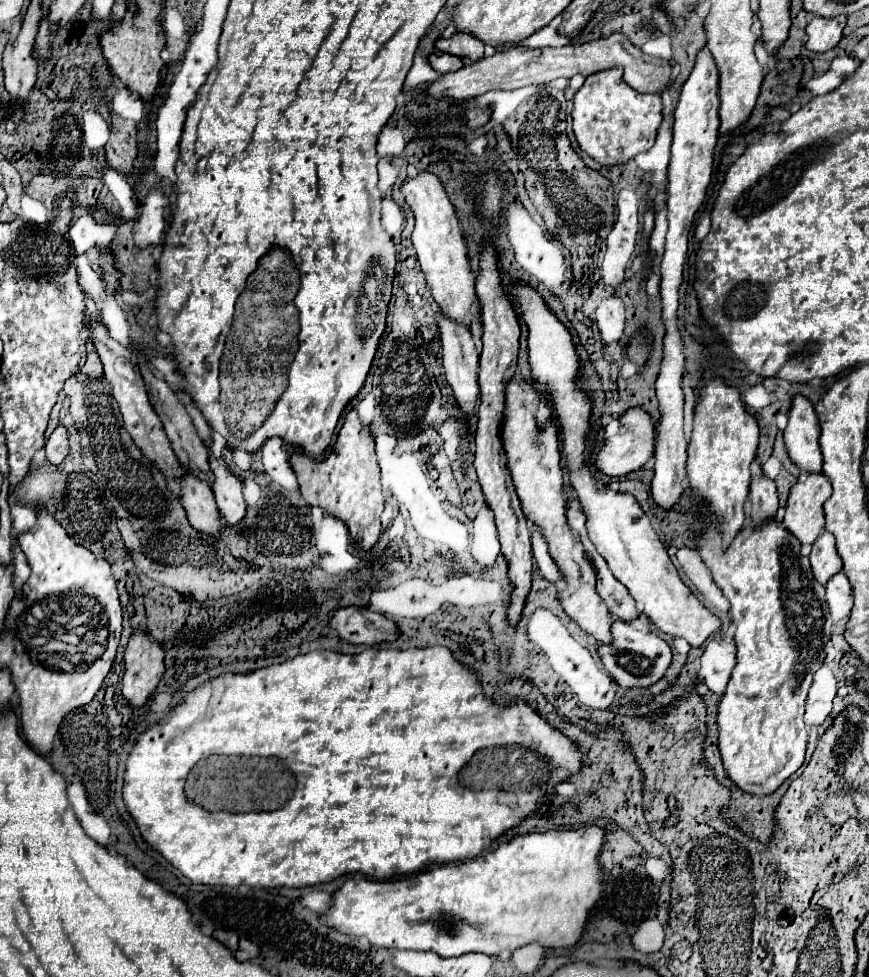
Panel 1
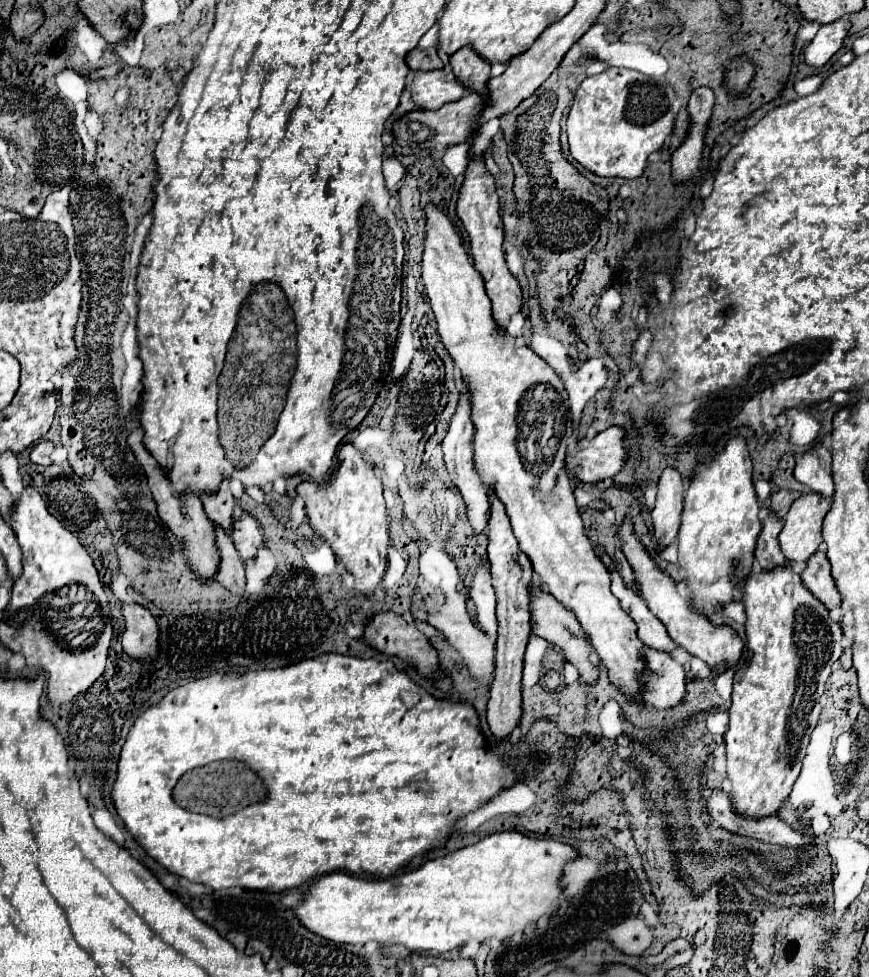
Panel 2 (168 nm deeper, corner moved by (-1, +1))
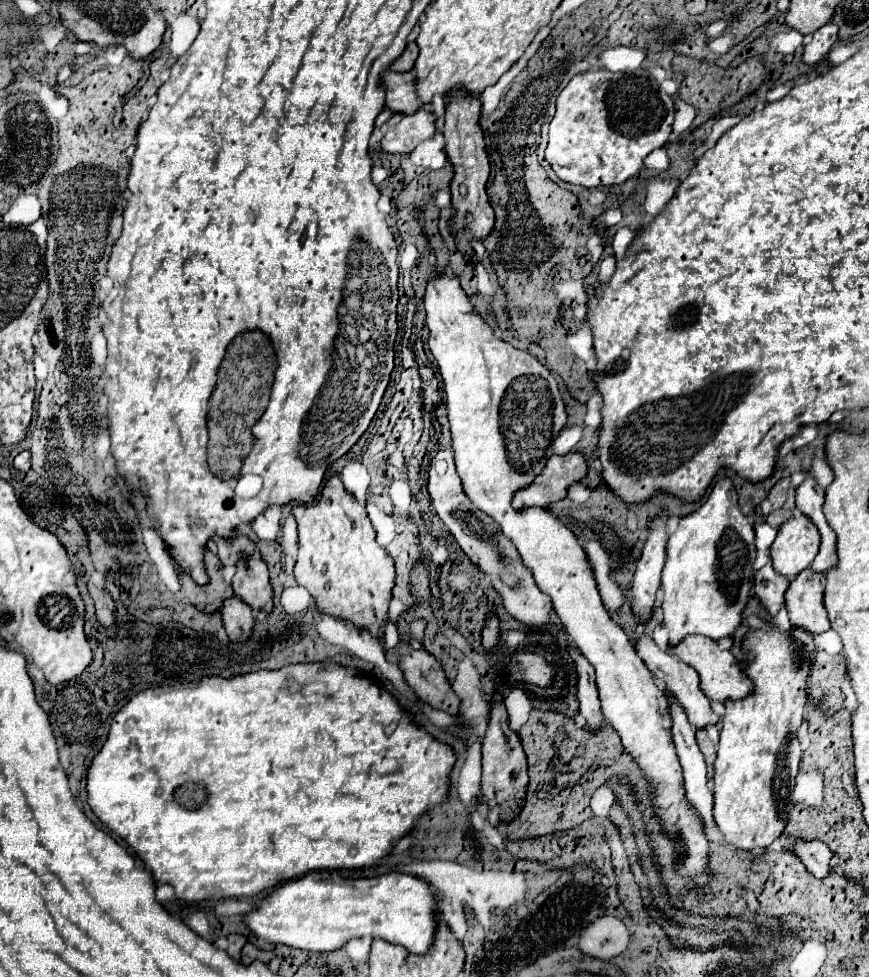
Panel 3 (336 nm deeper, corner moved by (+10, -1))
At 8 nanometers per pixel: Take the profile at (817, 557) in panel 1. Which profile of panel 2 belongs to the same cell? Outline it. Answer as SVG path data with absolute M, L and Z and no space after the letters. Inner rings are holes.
M818 550L814 558L806 562L806 568L802 572L802 582L818 600L824 602L826 608L834 608L840 604L838 588L834 586L834 576L830 570L830 562L826 558L826 552Z

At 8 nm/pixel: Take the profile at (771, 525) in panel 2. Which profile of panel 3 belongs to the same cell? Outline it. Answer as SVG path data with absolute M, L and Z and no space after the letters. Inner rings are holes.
M771 564L755 572L755 596L761 600L769 616L775 616L785 606L785 590L789 580L779 576Z

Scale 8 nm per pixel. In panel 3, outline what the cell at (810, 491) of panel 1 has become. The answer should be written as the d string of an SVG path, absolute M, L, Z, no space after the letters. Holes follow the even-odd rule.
M793 516L779 528L779 536L771 546L775 572L793 580L811 566L819 552L819 532L807 516Z

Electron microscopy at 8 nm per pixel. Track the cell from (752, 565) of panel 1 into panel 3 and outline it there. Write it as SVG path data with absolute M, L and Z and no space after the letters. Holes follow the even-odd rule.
M773 624L769 632L749 632L743 652L751 656L745 670L755 684L755 692L749 698L725 704L721 742L714 763L713 818L723 838L747 854L753 854L757 848L769 848L783 834L793 808L789 796L801 760L797 730L807 712L805 684L809 658L805 656L813 650L813 634L803 630L799 634L801 638L791 638ZM777 698L779 702L773 702Z

